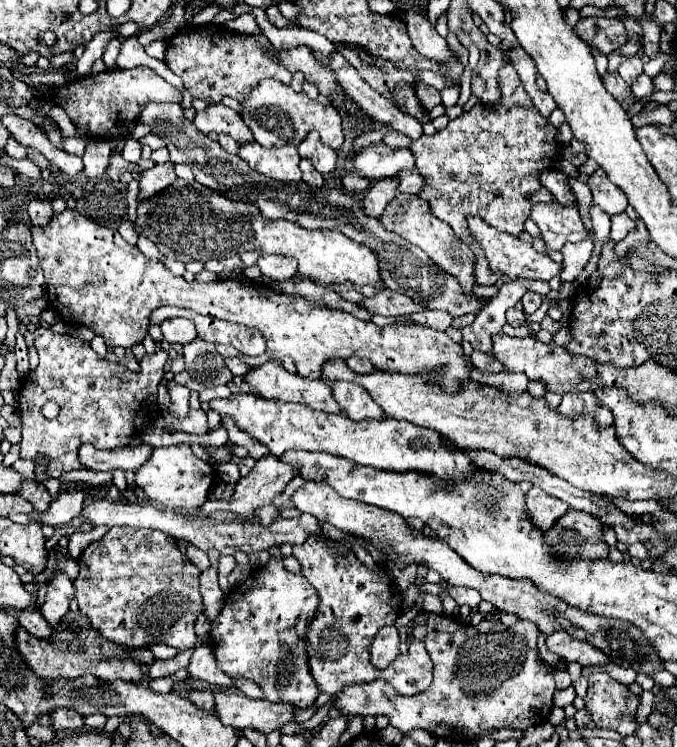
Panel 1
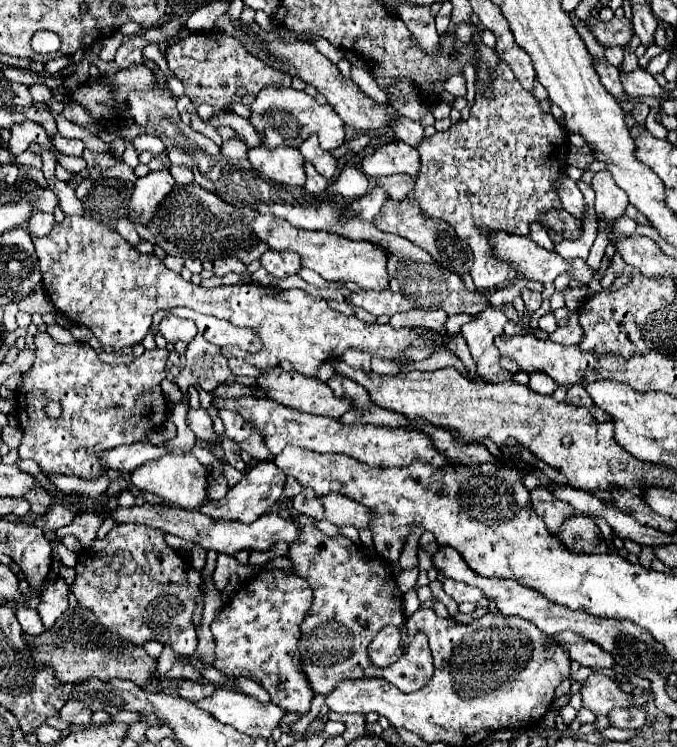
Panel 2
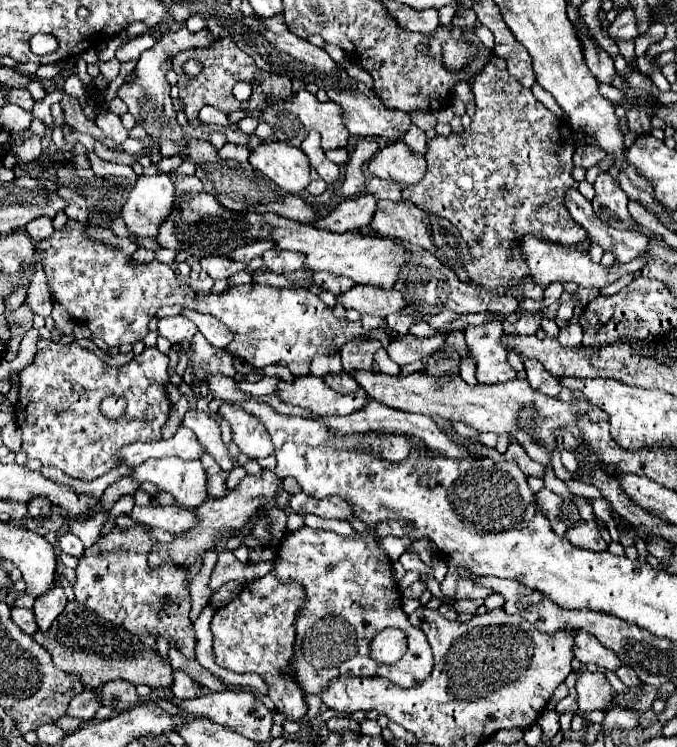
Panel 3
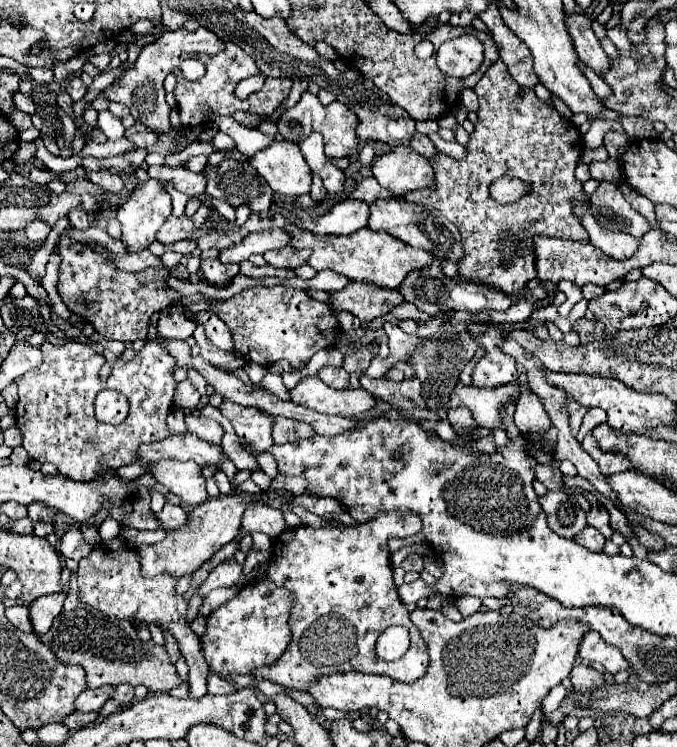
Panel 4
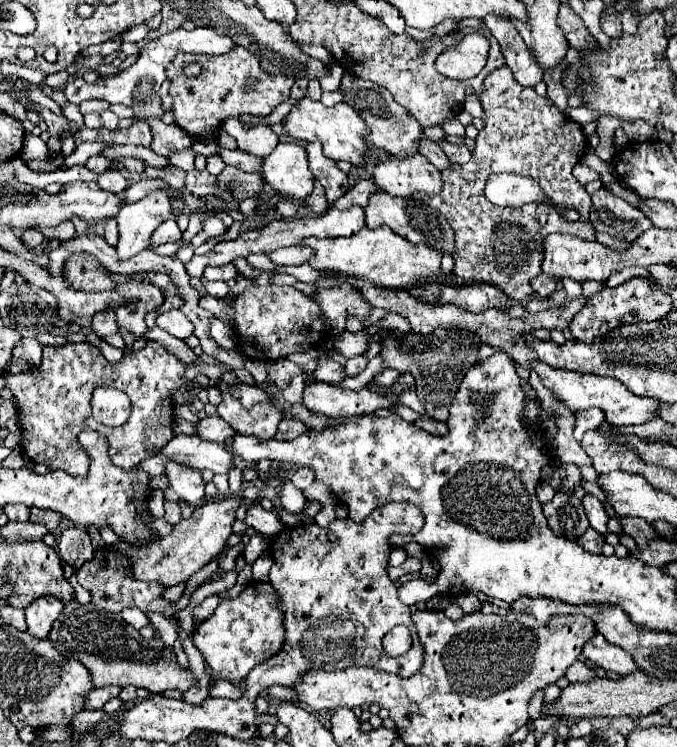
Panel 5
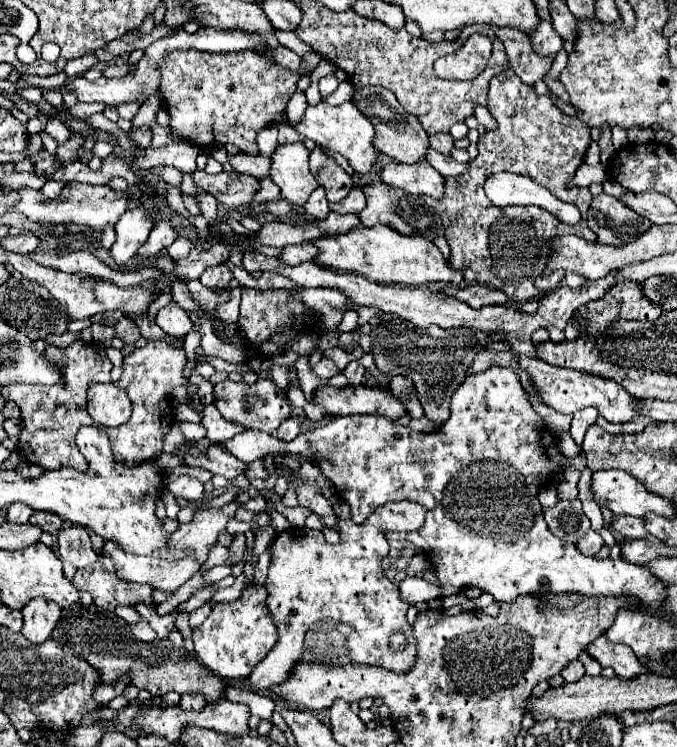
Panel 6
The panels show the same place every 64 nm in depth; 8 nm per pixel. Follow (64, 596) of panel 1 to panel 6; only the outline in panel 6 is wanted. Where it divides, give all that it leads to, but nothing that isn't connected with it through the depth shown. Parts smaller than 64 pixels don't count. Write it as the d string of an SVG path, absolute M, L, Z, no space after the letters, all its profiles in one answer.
M34 598L30 600L28 606L22 608L22 616L24 616L22 634L34 644L40 644L50 638L56 622L60 620L60 606L46 598Z

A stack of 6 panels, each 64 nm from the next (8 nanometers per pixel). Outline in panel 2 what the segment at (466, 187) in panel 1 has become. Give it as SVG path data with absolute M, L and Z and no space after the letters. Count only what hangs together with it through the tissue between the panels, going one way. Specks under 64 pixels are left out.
M500 62L494 70L492 78L492 98L480 96L476 92L474 106L470 108L468 120L458 120L446 132L436 132L430 138L424 138L416 150L420 154L420 172L416 188L410 192L410 198L416 198L424 212L432 218L446 220L456 234L468 242L474 252L474 266L470 276L476 288L500 288L500 284L510 284L516 280L516 272L512 266L500 264L492 260L492 252L488 248L488 236L484 232L504 230L510 234L528 234L530 224L540 220L540 212L544 208L562 208L560 198L552 188L552 180L566 174L566 154L570 142L564 126L560 126L552 114L544 114L532 96L532 92L524 90L510 70L506 62Z

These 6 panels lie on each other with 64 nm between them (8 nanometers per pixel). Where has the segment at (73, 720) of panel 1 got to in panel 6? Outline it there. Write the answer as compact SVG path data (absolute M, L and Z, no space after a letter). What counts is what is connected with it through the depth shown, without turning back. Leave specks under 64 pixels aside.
M116 680L116 684L100 684L100 686L94 690L92 698L96 700L98 706L106 706L112 698L120 696L126 686L128 686L128 680Z

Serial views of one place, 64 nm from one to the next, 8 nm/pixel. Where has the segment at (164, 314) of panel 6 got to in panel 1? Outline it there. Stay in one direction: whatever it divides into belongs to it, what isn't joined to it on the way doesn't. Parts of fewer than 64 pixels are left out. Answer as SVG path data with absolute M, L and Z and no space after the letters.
M172 318L172 320L166 320L162 326L162 334L164 334L164 340L168 344L180 344L180 346L186 346L188 342L192 342L196 338L196 328L190 320L184 320L184 318Z

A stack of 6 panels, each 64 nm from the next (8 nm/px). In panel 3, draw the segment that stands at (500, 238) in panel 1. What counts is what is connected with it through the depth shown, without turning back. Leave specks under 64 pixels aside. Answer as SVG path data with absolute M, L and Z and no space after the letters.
M522 236L518 240L518 250L524 256L524 262L530 268L530 280L534 284L540 284L542 288L546 288L548 284L556 282L556 280L564 280L564 282L576 282L582 288L604 288L612 282L616 282L620 276L630 274L630 272L638 272L644 266L644 260L632 260L628 264L620 264L620 266L610 266L610 268L602 268L600 264L594 264L588 256L588 252L566 252L562 250L558 244L554 242L542 242L536 236Z

